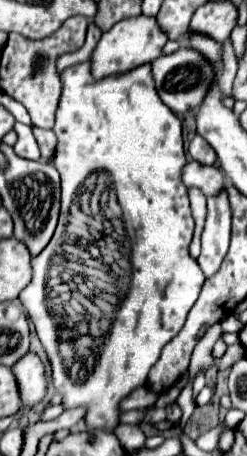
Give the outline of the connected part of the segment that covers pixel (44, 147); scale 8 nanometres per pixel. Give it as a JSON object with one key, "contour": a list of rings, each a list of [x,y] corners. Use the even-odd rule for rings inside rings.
{"contour":[[[34,128],[34,136],[38,140],[38,146],[42,150],[42,158],[48,160],[54,156],[54,150],[56,150],[56,134],[52,130],[40,130],[40,128]]]}

